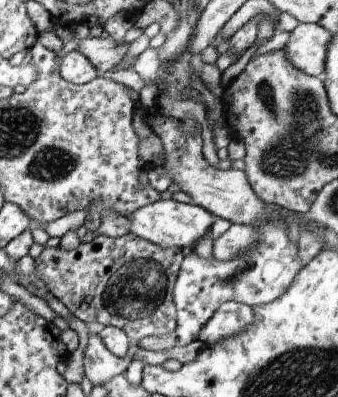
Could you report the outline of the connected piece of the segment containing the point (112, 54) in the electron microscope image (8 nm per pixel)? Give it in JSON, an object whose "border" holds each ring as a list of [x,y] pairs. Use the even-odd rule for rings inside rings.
{"border":[[[83,33],[83,39],[76,48],[89,58],[90,64],[98,74],[112,71],[126,56],[128,43],[116,44],[109,37],[89,37]]]}

